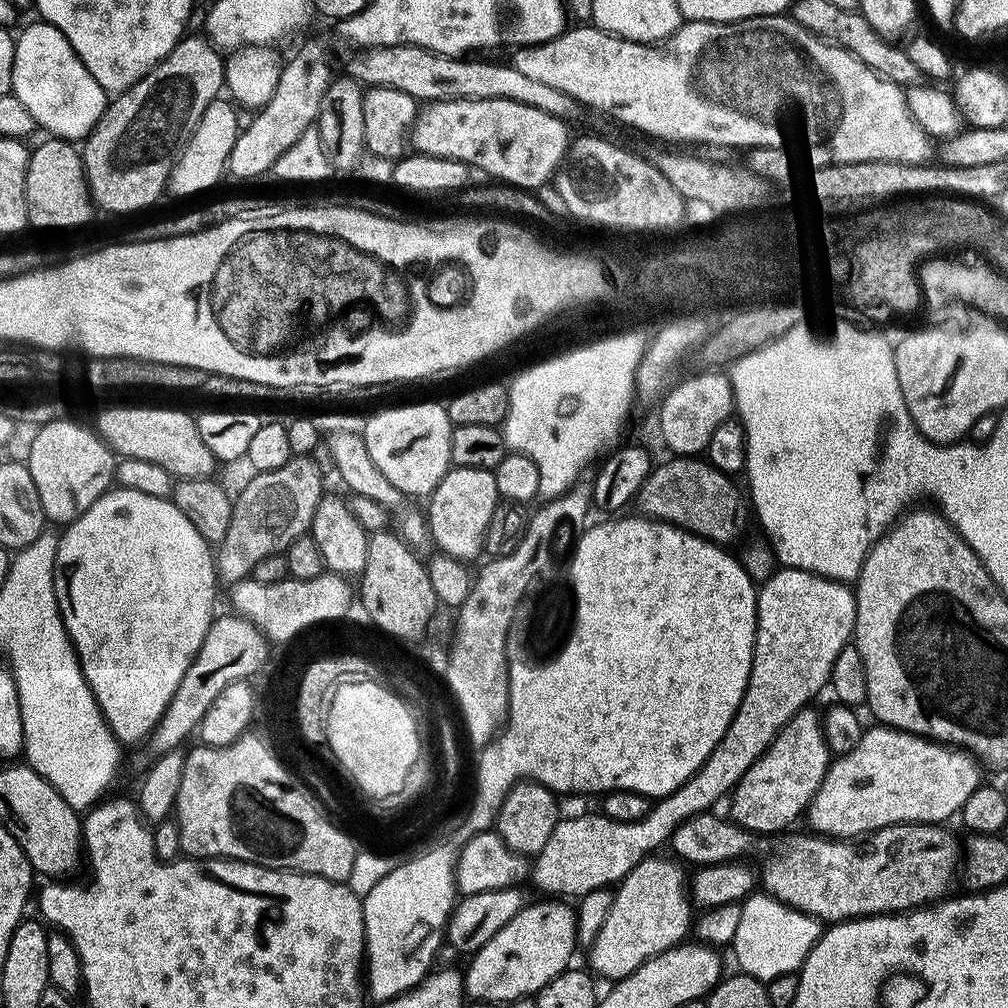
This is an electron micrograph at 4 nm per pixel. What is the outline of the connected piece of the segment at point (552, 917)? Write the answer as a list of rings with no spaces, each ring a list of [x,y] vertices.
[[[529,903],[469,959],[472,961],[464,972],[464,991],[469,1001],[481,1000],[484,1004],[503,1006],[511,1000],[535,997],[573,963],[572,951],[578,948],[573,905],[548,903],[552,904]]]

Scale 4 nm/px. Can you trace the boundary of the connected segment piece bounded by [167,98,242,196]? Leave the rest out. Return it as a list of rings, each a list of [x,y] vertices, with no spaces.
[[[217,98],[210,106],[206,106],[206,114],[202,114],[194,134],[188,139],[184,151],[176,160],[168,179],[169,193],[173,192],[176,196],[196,196],[199,192],[214,187],[220,179],[225,179],[230,150],[234,150],[234,142],[242,131],[236,121],[236,113],[237,109],[224,98]]]

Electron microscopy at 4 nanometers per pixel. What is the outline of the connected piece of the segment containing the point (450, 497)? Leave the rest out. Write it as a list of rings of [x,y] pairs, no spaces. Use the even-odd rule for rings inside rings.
[[[449,467],[448,473],[438,482],[432,495],[427,497],[426,519],[428,521],[428,535],[431,543],[437,544],[439,551],[447,556],[463,562],[471,562],[476,555],[484,552],[484,539],[486,538],[486,526],[490,526],[490,518],[494,514],[497,504],[501,503],[498,494],[498,486],[494,486],[494,471],[481,468],[457,468]]]

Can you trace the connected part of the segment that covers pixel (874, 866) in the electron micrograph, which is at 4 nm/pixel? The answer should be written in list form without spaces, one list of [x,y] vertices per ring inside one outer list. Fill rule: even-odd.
[[[891,824],[855,842],[845,842],[839,838],[817,838],[812,834],[800,836],[789,848],[782,849],[777,856],[765,862],[764,876],[762,872],[763,891],[780,900],[786,907],[804,912],[820,922],[903,914],[931,906],[953,891],[952,883],[955,880],[957,883],[958,869],[962,864],[961,841],[956,841],[944,828],[947,827],[940,824]]]

